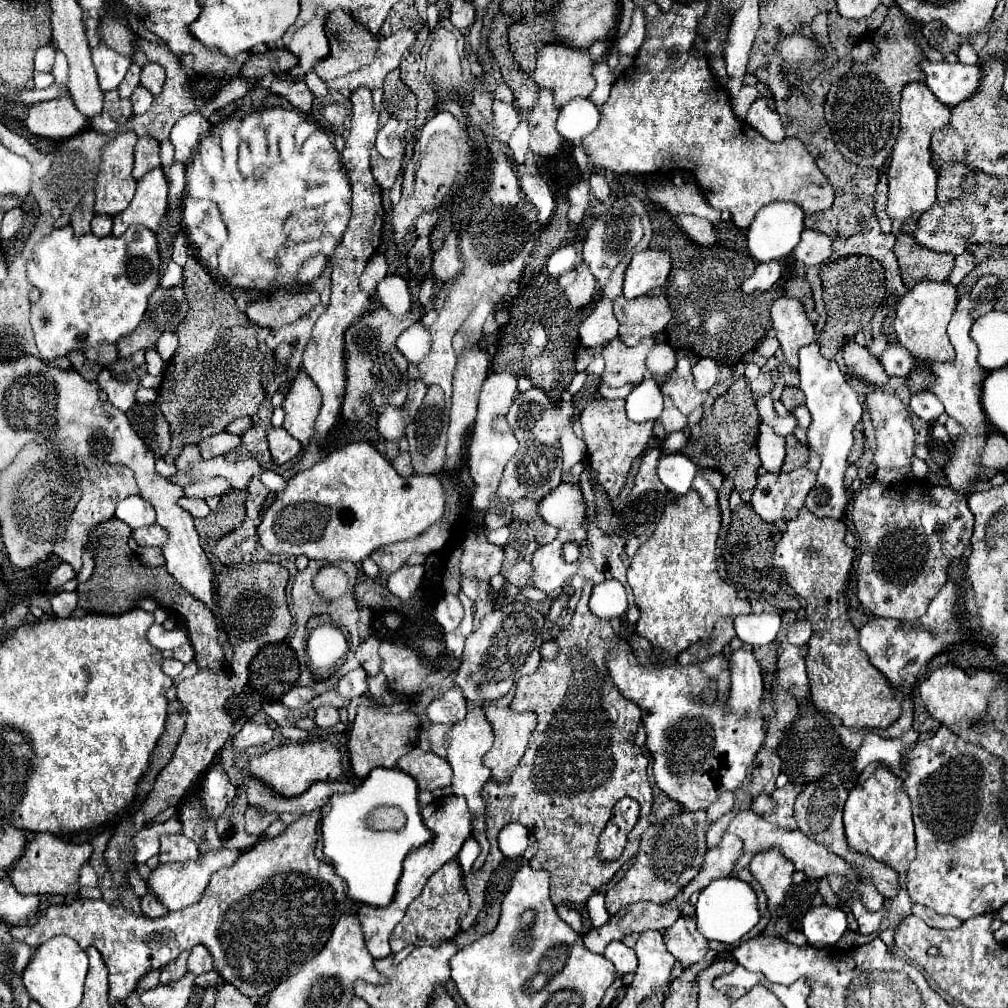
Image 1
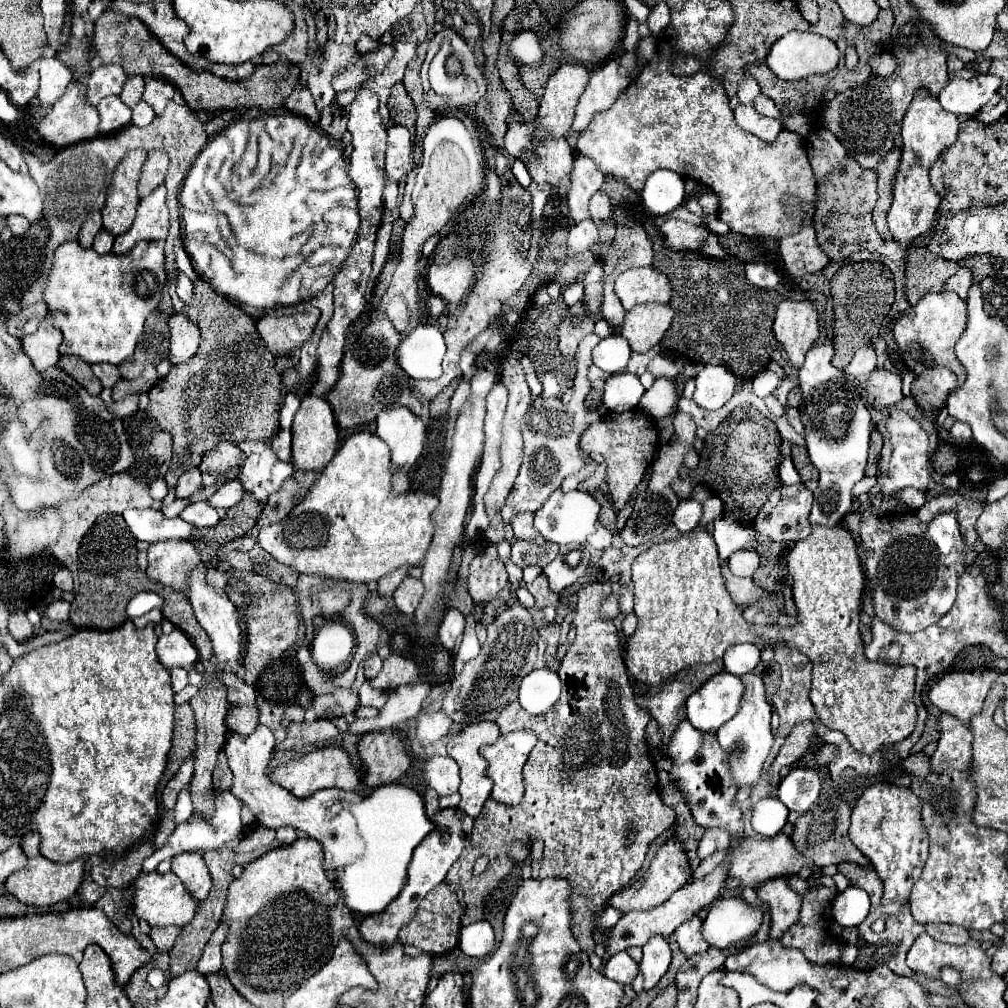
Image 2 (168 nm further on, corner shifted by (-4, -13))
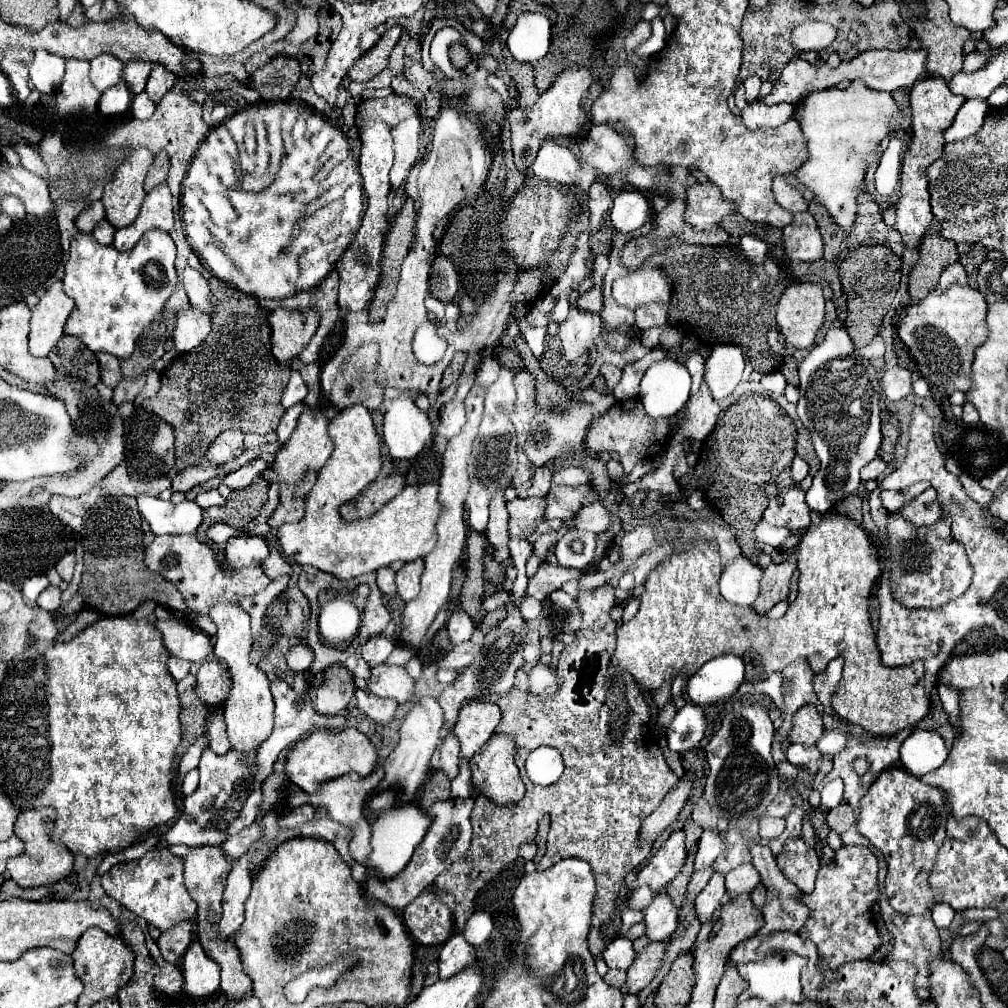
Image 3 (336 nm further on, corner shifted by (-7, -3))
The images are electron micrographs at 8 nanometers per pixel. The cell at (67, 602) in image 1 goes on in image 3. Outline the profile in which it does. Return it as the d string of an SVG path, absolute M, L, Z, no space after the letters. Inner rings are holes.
M48 586L40 596L38 596L38 606L48 610L48 612L54 612L58 606L60 606L60 588L58 586Z

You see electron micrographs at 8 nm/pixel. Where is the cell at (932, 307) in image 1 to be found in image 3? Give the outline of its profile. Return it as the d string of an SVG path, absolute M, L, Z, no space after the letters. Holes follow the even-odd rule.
M950 286L946 292L932 290L924 300L910 306L898 336L908 346L910 354L918 362L920 374L936 388L952 394L954 390L970 390L970 368L974 360L974 350L988 340L986 324L988 304L984 296L970 286ZM930 328L938 336L930 336Z

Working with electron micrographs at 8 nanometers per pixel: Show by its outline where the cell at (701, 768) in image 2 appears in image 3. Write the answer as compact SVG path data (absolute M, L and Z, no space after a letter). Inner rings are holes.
M750 842L750 852L752 852L752 863L759 871L762 882L767 889L766 904L764 904L764 920L766 920L766 924L762 926L760 936L770 936L774 932L784 932L784 930L798 932L808 920L808 908L798 900L800 890L790 880L786 880L782 876L782 872L776 866L776 858L774 858L767 846Z

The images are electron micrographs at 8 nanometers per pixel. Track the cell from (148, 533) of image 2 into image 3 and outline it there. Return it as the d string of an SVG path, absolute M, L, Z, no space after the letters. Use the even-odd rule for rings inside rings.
M138 496L138 510L148 520L152 532L160 534L196 534L202 522L202 508L192 500L182 500L174 504L170 500L160 500L156 496Z

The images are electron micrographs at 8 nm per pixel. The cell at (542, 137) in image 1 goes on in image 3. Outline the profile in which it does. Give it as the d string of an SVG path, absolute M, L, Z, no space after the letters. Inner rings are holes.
M544 140L530 170L534 170L542 180L556 180L566 186L574 186L578 182L580 162L570 148L560 146L554 140Z

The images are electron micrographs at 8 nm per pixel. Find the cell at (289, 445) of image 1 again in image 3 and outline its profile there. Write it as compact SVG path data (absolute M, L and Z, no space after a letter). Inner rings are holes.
M300 402L300 404L294 404L292 408L288 408L286 414L282 416L282 420L280 420L278 428L276 428L276 432L278 432L278 442L280 442L280 444L284 444L284 442L292 436L294 428L296 428L296 424L298 424L298 418L300 418L300 414L302 414L302 410L304 410L304 404Z

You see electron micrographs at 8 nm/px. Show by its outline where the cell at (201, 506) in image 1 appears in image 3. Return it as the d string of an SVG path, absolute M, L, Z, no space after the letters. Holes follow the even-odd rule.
M208 490L208 492L200 492L196 496L196 504L200 508L210 508L210 506L222 506L226 500L220 496L218 490Z

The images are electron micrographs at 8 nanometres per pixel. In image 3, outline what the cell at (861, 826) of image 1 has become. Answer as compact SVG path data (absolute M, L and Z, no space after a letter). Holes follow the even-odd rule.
M902 768L884 770L876 778L876 782L870 786L866 796L860 800L858 832L862 836L866 836L884 854L884 858L888 862L888 876L884 882L884 890L890 900L890 906L900 914L924 914L940 902L942 892L934 890L930 886L928 876L936 862L938 848L942 846L942 842L946 838L946 816L948 816L948 806L946 806L942 790L936 786L924 784L920 778L912 776L910 772L906 772Z

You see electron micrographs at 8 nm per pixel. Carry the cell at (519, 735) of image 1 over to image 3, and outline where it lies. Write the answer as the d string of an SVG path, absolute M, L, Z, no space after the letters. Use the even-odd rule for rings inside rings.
M494 734L482 748L482 752L478 752L478 756L470 760L470 768L472 768L472 788L476 786L478 794L486 796L496 806L508 806L522 800L524 782L514 764L514 740L510 740L510 736Z

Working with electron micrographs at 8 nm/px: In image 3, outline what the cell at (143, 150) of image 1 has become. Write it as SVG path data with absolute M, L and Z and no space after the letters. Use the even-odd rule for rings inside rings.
M160 152L160 154L154 158L152 166L150 166L150 172L148 172L146 182L144 182L144 190L150 192L150 190L156 188L158 184L162 184L162 182L166 180L166 176L168 176L168 170L170 170L170 160L168 160L166 152Z

